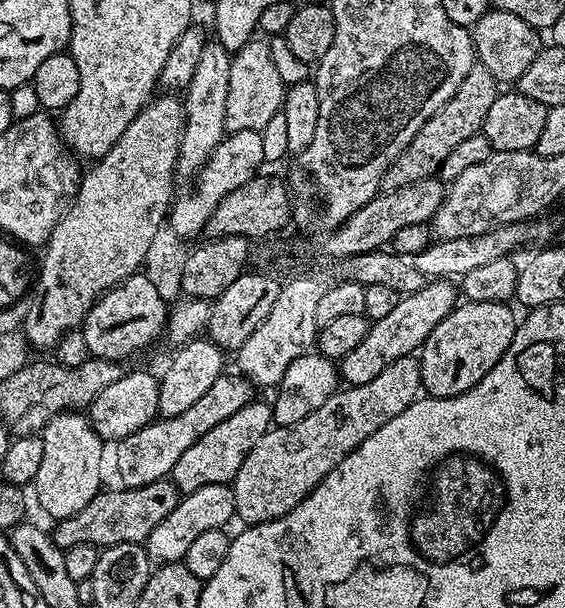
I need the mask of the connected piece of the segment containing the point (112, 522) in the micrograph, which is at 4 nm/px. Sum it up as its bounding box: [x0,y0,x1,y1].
[50,478,182,550]

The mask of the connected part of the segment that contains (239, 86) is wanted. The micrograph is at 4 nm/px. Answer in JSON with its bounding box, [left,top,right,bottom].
[224,38,286,133]

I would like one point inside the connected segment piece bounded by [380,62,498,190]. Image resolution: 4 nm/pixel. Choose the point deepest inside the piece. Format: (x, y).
(464, 116)

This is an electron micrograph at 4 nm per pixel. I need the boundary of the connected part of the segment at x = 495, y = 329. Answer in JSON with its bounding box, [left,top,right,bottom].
[418,302,518,396]

